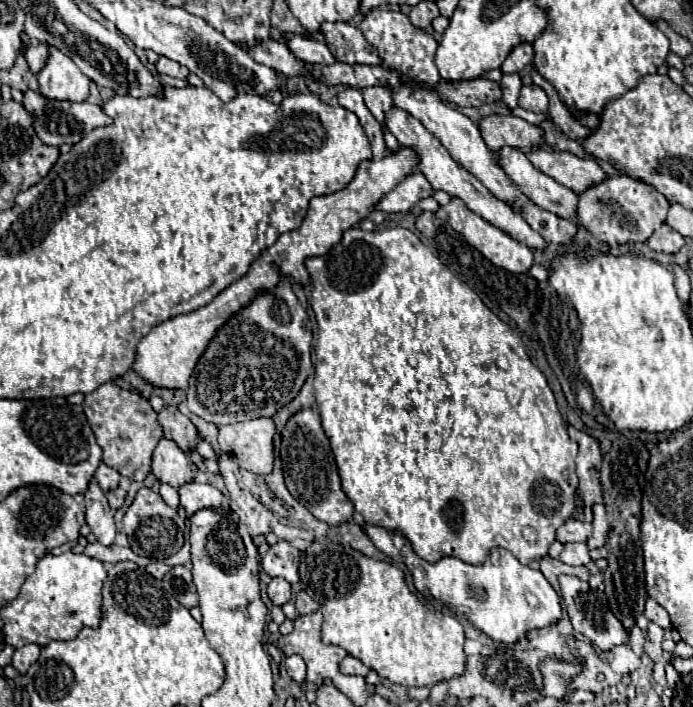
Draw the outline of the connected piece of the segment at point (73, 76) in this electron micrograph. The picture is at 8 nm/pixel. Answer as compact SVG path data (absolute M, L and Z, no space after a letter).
M50 47L50 57L46 67L38 73L40 93L46 99L56 101L86 101L90 95L90 79L74 65L70 57Z

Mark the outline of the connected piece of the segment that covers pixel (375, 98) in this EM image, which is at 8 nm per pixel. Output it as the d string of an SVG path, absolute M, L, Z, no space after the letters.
M368 87L362 91L364 95L364 101L366 101L366 107L372 111L372 115L376 117L376 121L384 127L386 131L386 109L392 109L394 103L392 103L392 93L390 89L386 87Z

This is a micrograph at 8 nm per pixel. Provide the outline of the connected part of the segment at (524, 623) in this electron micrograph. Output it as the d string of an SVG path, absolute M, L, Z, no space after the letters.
M364 525L364 531L374 545L394 561L404 563L412 571L414 587L424 597L440 601L452 613L462 613L476 629L498 643L518 643L532 629L554 625L562 619L560 597L546 577L528 565L522 565L510 551L496 547L490 551L484 565L468 565L456 557L444 557L438 563L428 563L414 553L408 539L400 531L388 531L374 525Z

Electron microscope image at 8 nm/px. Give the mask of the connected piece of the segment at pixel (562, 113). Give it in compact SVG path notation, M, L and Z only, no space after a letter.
M532 71L532 81L538 85L538 87L542 87L544 91L546 91L546 95L550 97L550 105L548 105L548 115L550 115L550 119L552 119L552 123L568 137L568 139L576 139L576 141L584 141L586 137L590 137L590 129L588 127L584 127L584 125L580 125L574 117L572 117L572 113L568 111L568 107L558 99L558 93L556 93L556 89L544 79L544 77L540 77L536 71Z

